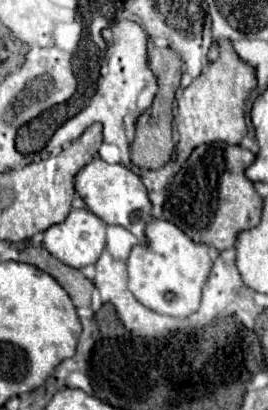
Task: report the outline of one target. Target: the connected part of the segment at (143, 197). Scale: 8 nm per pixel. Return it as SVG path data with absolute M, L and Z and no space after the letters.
M93 158L83 170L77 172L75 176L75 190L77 194L85 200L87 208L99 216L107 226L117 224L127 228L141 244L147 244L147 236L145 236L145 226L151 220L151 200L149 200L149 192L143 184L143 180L131 172L129 168L125 168L123 164L107 164L101 158Z

